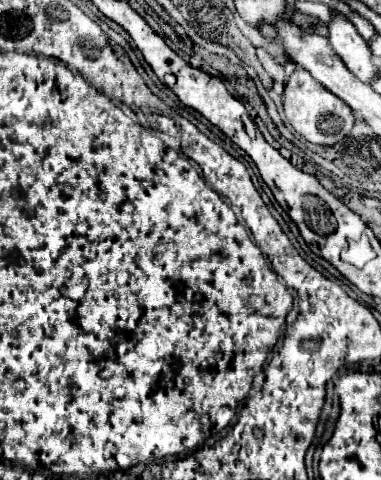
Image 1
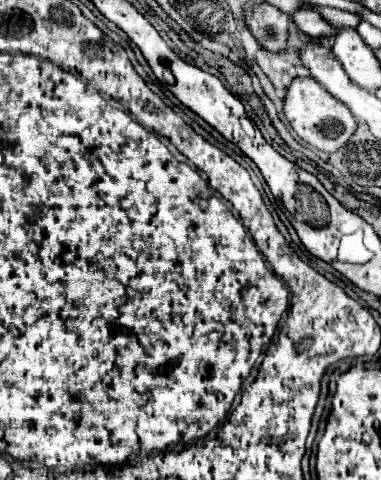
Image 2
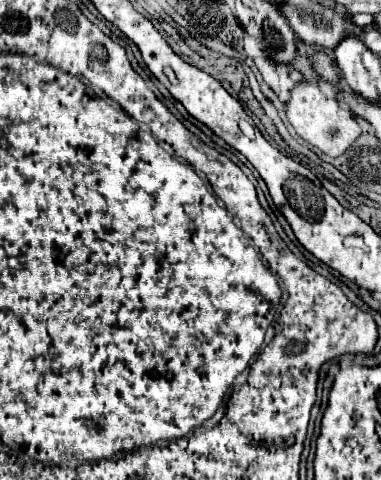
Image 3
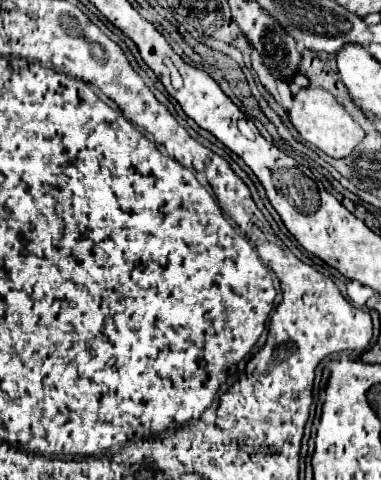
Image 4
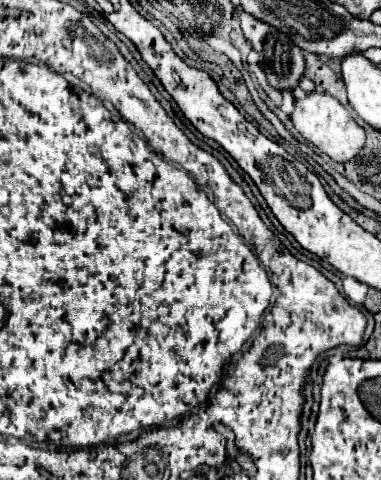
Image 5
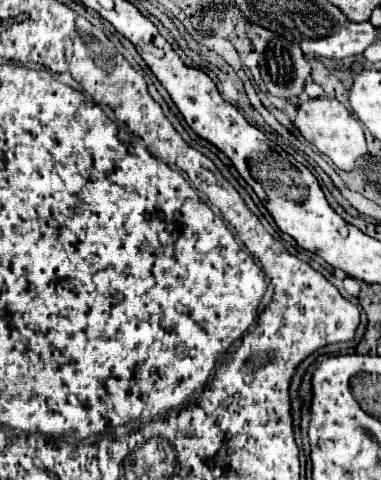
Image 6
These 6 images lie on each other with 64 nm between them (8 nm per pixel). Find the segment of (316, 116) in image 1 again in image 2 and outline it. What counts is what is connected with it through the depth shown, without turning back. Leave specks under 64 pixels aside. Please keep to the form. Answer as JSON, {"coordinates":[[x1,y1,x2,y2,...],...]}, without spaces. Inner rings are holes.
{"coordinates":[[294,78,288,86,286,98,284,98,284,114,294,128,294,132,308,142,314,148,320,148,324,152,336,152,340,146,348,142,348,138,356,130,356,120,346,104,336,100,326,88,322,88,314,78]]}

